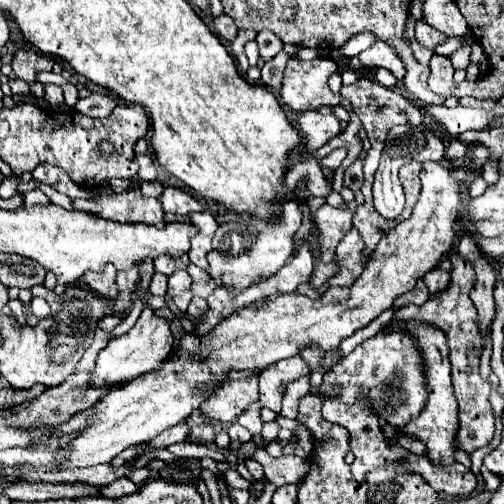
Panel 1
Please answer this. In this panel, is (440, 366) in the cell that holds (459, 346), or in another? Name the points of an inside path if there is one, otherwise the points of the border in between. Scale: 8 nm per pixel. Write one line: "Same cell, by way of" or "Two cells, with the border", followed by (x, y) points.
Two cells, with the border (400, 326), (403, 322), (421, 321), (432, 327), (437, 327), (446, 336), (451, 363), (452, 387), (458, 404), (456, 444)

